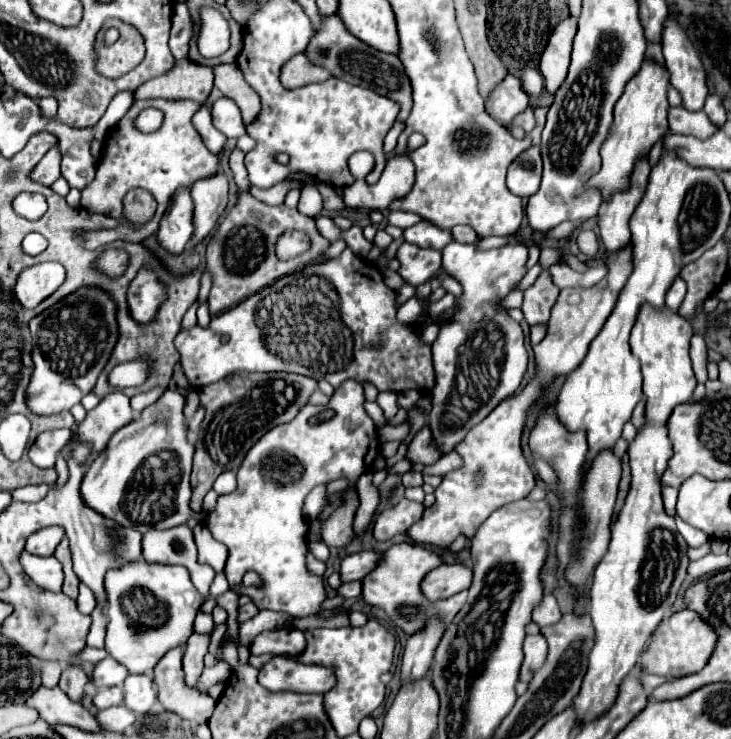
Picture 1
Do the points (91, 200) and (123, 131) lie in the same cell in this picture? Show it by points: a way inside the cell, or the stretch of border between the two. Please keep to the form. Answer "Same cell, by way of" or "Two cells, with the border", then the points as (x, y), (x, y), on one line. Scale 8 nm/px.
Same cell, by way of (112, 144)

